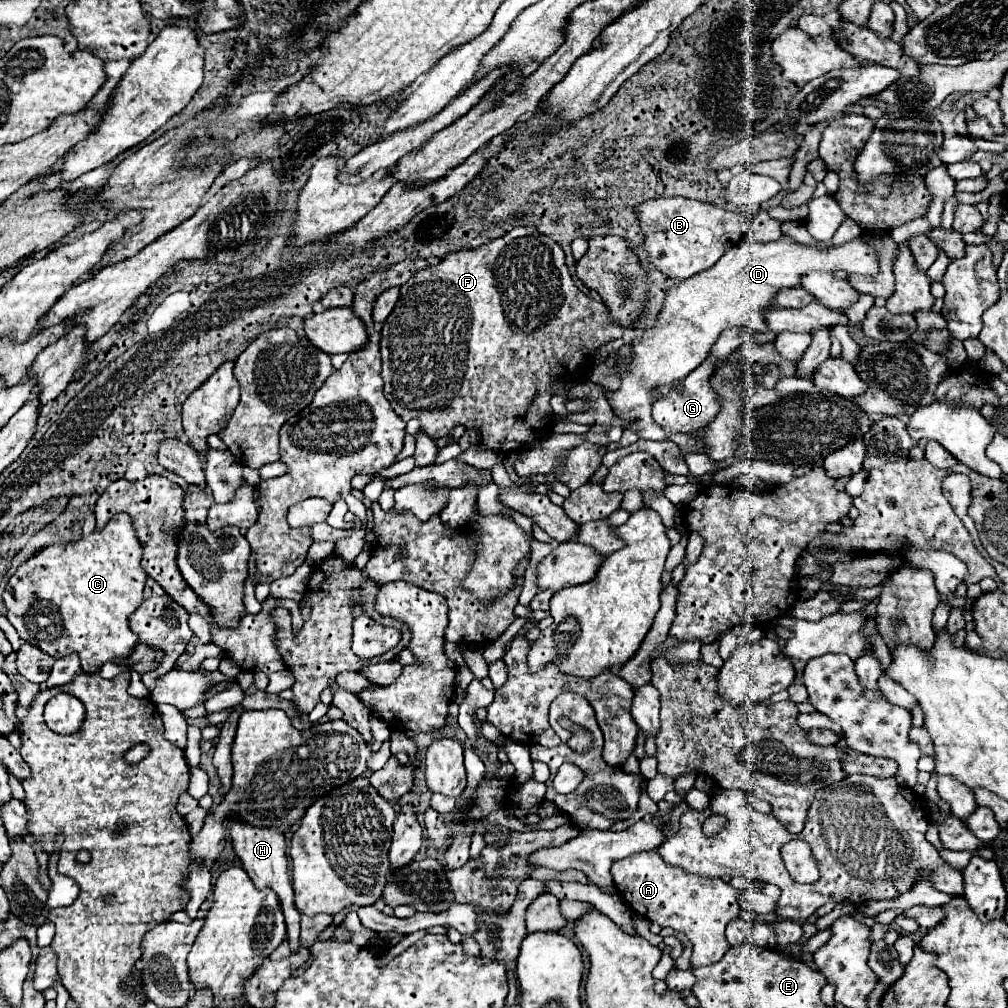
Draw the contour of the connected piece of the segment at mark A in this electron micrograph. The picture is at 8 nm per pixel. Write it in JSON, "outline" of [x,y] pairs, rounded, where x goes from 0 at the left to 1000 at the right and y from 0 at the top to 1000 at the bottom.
{"outline":[[[653,844],[631,846],[621,852],[609,854],[607,870],[613,886],[619,890],[629,906],[653,916],[655,920],[667,920],[669,924],[683,930],[683,934],[687,936],[685,955],[688,959],[712,955],[724,941],[718,922],[728,910],[732,910],[734,904],[734,884],[728,882],[724,876],[718,876],[716,872],[688,870],[679,862],[661,858]]]}

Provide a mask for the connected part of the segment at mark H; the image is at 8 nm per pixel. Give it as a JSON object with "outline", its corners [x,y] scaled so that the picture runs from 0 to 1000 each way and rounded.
{"outline":[[[228,813],[226,816],[228,822],[228,830],[232,836],[232,844],[238,850],[244,866],[248,868],[248,872],[252,874],[254,882],[270,882],[276,888],[280,906],[282,906],[282,914],[286,920],[286,934],[288,934],[288,941],[296,943],[296,930],[298,930],[298,906],[292,900],[292,884],[290,884],[290,874],[286,868],[286,852],[284,852],[284,834],[282,828],[276,826],[274,822],[258,822],[258,820],[250,820],[244,818],[236,813]]]}

